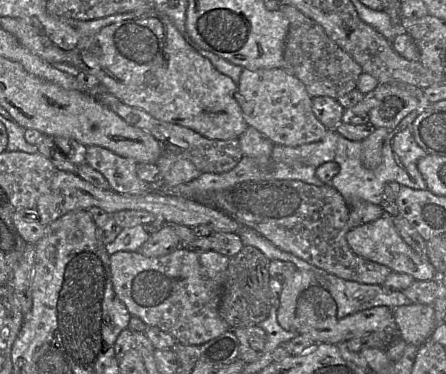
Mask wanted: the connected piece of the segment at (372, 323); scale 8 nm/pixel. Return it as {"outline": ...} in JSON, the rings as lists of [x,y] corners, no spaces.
{"outline":[[[311,286],[298,297],[295,310],[295,327],[298,334],[310,336],[316,343],[337,345],[376,331],[382,322],[392,316],[392,311],[386,306],[376,306],[338,319],[336,315],[337,305],[330,293],[322,286]]]}

